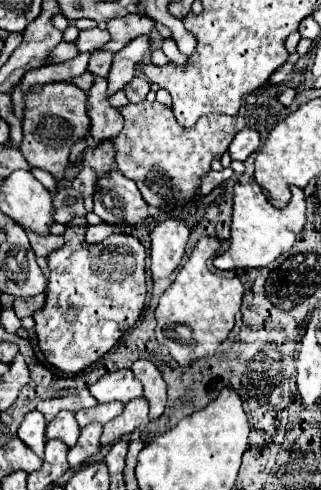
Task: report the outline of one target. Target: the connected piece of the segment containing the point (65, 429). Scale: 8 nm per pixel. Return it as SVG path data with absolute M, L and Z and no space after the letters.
M60 412L52 422L48 422L46 438L48 440L62 440L66 446L74 446L78 440L80 428L72 412Z

